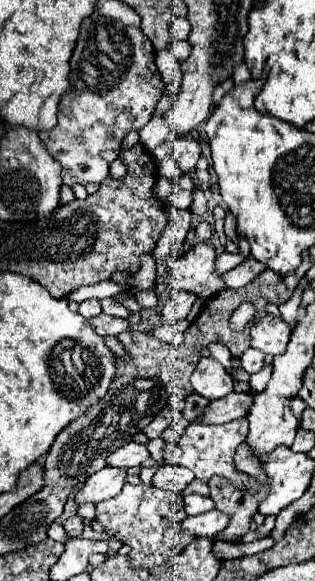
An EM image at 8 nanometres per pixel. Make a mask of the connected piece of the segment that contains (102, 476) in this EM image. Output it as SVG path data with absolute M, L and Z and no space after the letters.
M103 467L101 471L93 473L85 479L85 485L75 493L75 507L85 503L101 503L105 499L113 499L121 493L127 481L127 471L117 467Z

